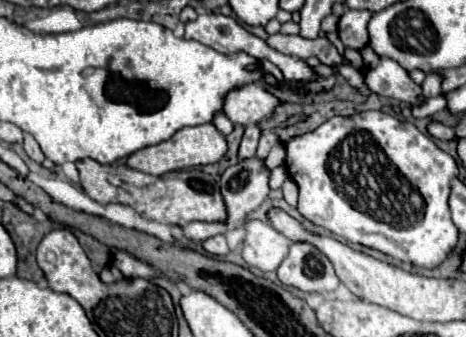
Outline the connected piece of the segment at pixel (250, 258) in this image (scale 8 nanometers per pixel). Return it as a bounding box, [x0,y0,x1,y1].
[242,221,290,271]

